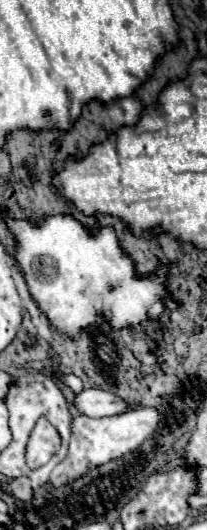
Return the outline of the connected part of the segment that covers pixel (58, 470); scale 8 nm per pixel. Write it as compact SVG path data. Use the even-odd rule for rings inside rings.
M141 408L133 410L129 414L111 416L111 418L89 418L89 416L77 416L73 420L73 434L69 442L69 454L65 462L57 464L51 472L51 484L55 488L63 488L75 478L81 478L89 468L103 466L111 460L117 460L125 456L127 452L137 450L145 440L157 434L159 430L159 410L157 408Z

